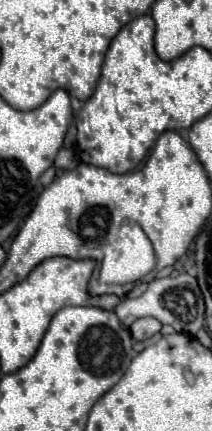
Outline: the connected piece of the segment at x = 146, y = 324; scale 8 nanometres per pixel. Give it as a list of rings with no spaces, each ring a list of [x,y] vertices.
[[[144,317],[144,319],[138,319],[130,325],[130,333],[134,337],[134,341],[146,341],[150,339],[152,335],[156,335],[160,331],[160,321],[152,319],[152,317]]]

